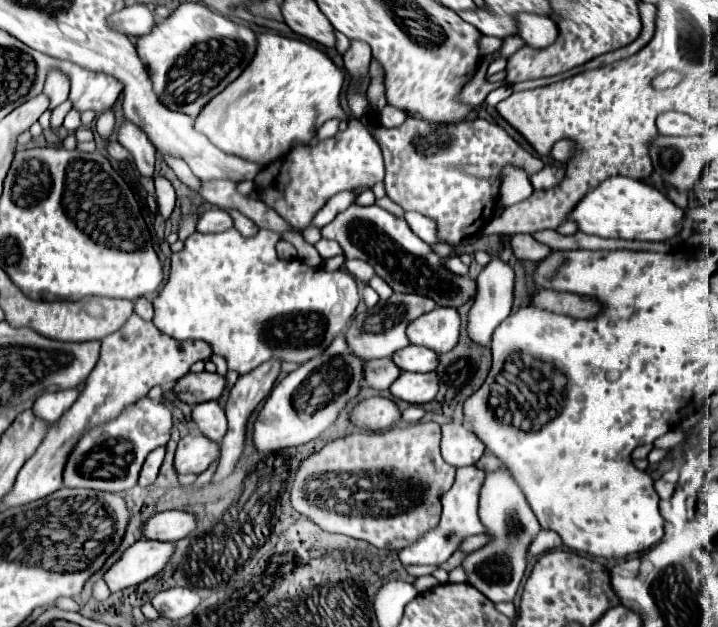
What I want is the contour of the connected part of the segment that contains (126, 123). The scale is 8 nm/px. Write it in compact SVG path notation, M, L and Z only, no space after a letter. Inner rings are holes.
M122 120L122 124L116 130L118 142L132 154L134 164L142 176L152 178L154 174L154 160L156 160L156 148L148 134L136 126L130 120Z

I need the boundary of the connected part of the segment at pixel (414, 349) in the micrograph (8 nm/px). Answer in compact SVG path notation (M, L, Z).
M410 344L404 350L398 350L392 360L396 362L396 366L400 366L400 370L404 372L432 372L438 368L440 364L440 354L436 354L430 348L424 346L416 346Z

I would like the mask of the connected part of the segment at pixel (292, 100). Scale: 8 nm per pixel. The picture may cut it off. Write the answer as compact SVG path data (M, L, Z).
M262 32L257 35L256 56L244 74L208 102L196 124L220 150L258 164L270 164L282 158L292 142L308 144L316 128L330 118L346 120L340 108L342 84L344 72L316 46Z

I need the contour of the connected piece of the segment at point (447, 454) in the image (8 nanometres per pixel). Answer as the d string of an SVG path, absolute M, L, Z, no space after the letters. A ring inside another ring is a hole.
M460 422L442 426L442 458L452 466L470 466L486 452L484 444Z

